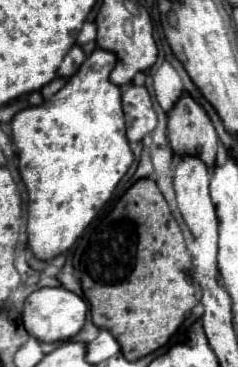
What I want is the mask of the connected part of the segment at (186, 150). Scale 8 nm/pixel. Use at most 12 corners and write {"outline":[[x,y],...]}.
{"outline":[[184,95],[168,113],[176,155],[216,163],[218,135],[206,111]]}

